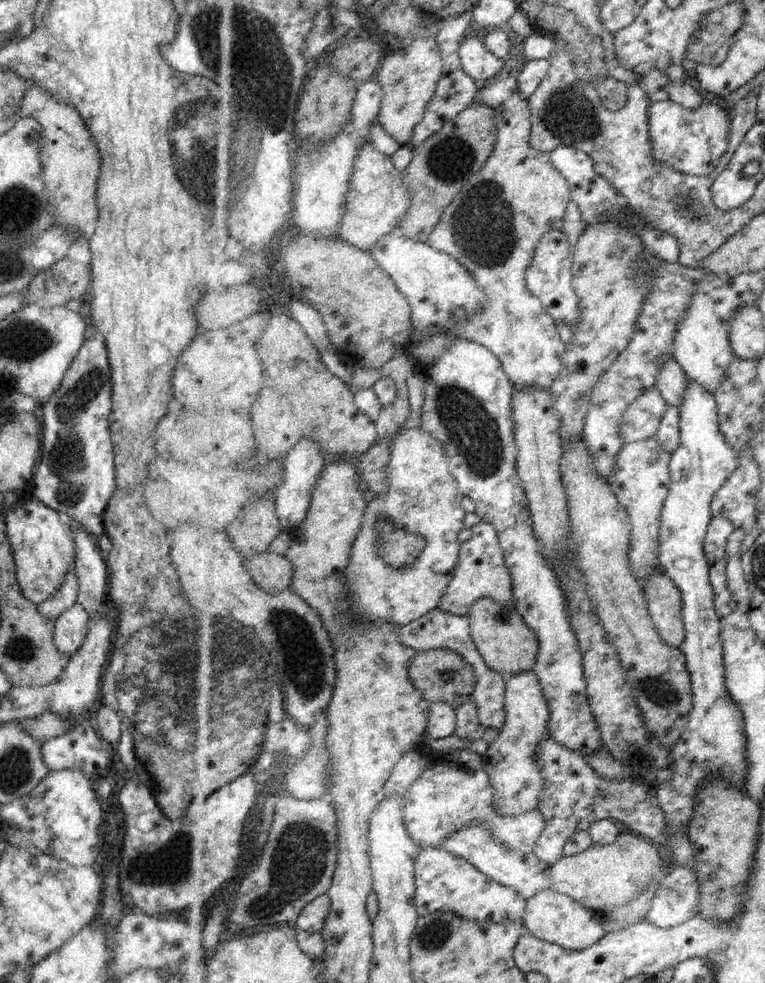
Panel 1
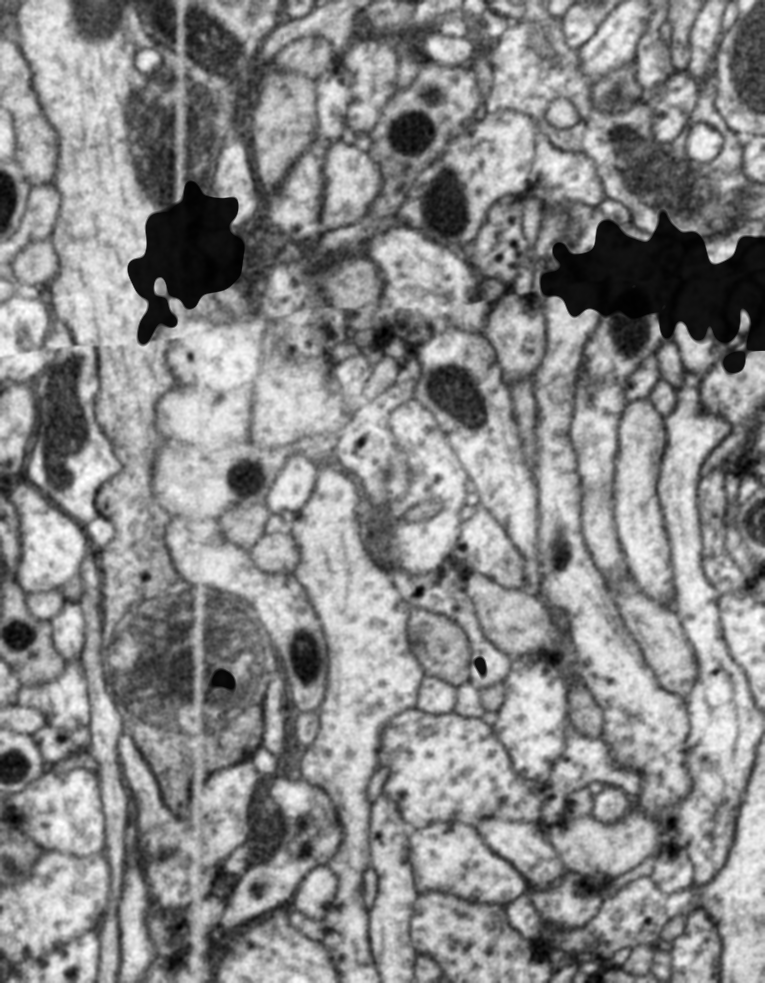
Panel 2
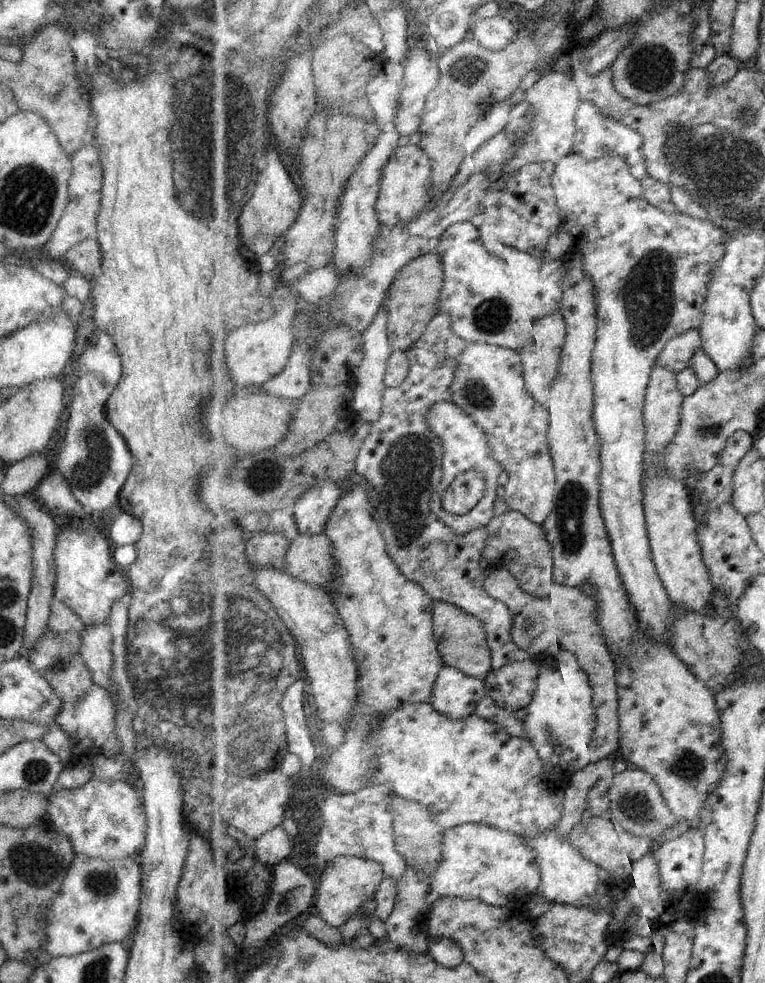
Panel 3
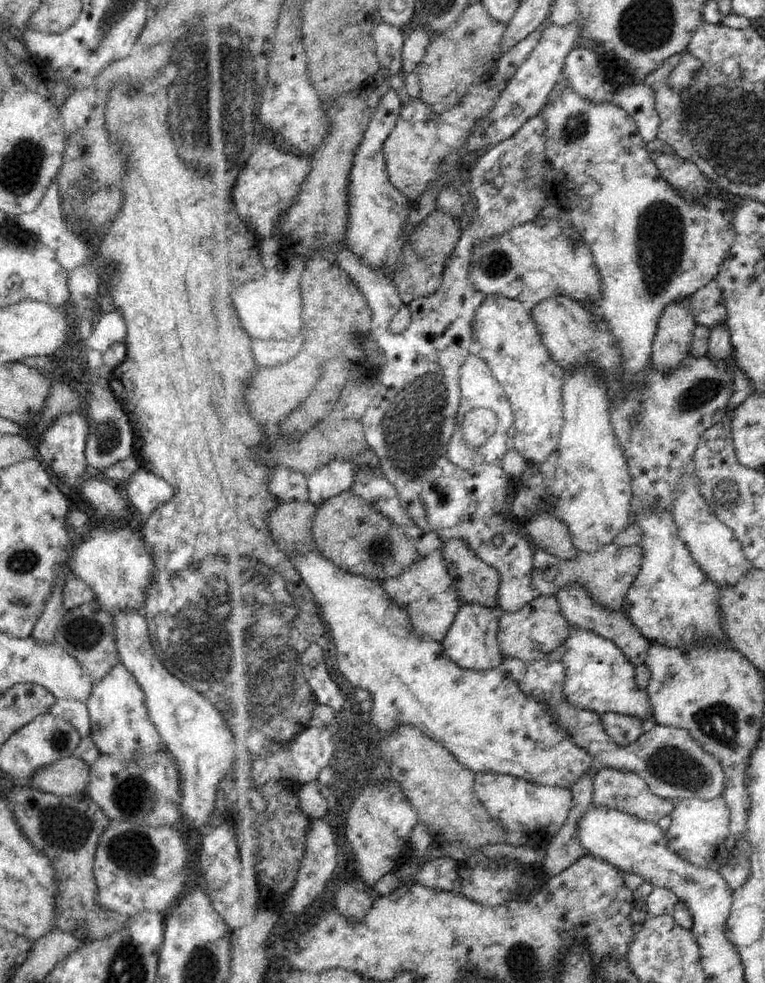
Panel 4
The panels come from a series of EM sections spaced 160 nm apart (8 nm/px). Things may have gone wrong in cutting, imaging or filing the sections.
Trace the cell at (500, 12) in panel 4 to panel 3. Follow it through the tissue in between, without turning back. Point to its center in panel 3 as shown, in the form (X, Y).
(497, 34)

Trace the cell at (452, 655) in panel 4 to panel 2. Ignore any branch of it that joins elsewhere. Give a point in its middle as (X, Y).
(437, 697)

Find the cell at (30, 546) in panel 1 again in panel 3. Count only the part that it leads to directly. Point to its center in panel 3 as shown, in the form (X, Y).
(84, 577)

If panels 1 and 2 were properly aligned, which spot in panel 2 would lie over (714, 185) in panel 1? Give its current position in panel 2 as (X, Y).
(673, 150)

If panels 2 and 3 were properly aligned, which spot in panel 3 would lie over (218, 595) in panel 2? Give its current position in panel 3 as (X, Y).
(239, 591)

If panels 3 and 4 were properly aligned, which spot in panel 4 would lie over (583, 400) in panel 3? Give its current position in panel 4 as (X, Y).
(594, 358)

